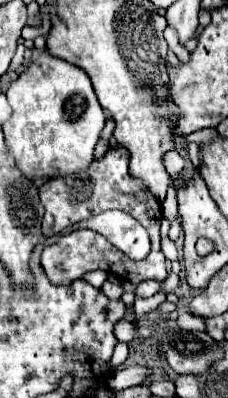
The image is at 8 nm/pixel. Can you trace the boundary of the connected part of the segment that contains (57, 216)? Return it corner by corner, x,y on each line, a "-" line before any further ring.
109,147
107,153
101,159
93,159
91,165
75,175
67,177
55,177
49,179
41,189
39,197
45,207
45,219
43,219
43,235
51,237
61,233
67,225
79,223
83,219
89,219
93,215
99,215
107,209
121,209
129,215
133,215
149,233
151,237
151,253
147,259
137,261
133,265
125,265
125,279
133,283
141,283
145,279
167,279
167,267
165,267
165,255
159,245
159,227
161,227
161,203
155,199
155,195
143,185
141,179
135,179
129,175
129,153
123,147

